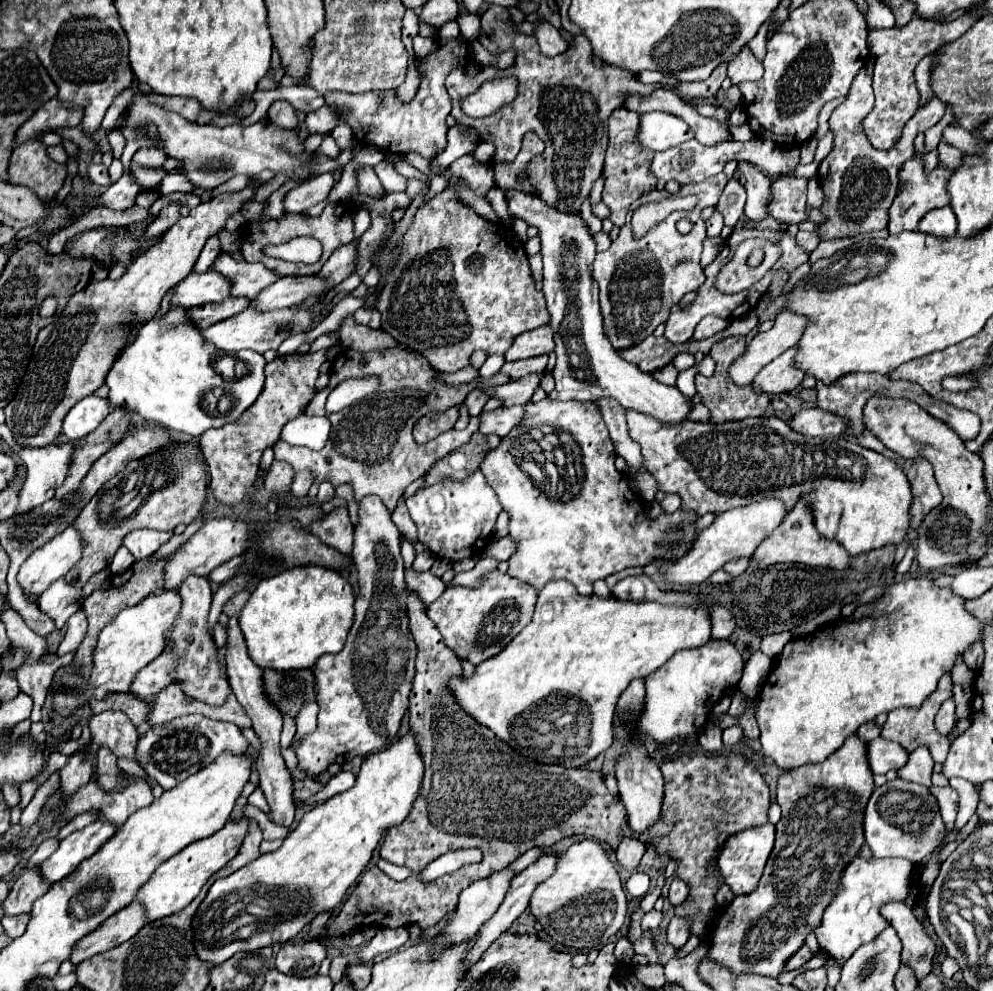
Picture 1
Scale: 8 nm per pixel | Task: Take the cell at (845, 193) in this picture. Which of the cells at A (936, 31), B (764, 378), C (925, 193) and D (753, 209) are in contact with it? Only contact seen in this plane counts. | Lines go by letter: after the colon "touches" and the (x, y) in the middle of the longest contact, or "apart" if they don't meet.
A: touches (871, 109)
B: apart
C: touches (901, 165)
D: apart

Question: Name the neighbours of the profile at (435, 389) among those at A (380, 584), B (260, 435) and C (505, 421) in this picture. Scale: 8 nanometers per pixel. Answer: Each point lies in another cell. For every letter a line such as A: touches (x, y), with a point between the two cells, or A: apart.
A: touches (379, 499)
B: touches (309, 403)
C: touches (480, 423)

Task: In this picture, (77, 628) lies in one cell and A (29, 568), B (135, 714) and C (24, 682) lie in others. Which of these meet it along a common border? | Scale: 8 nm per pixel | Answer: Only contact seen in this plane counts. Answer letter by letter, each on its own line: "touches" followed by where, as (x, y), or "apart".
A: apart
B: apart
C: touches (65, 654)

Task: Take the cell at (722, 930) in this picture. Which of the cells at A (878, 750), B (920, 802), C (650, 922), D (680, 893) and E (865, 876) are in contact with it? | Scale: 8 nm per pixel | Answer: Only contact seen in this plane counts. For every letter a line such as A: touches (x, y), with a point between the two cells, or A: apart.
A: touches (867, 760)
B: touches (863, 816)
C: apart
D: apart
E: touches (833, 892)

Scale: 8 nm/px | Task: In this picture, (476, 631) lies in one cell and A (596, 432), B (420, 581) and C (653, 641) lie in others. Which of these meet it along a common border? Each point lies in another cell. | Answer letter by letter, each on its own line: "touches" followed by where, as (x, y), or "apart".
A: touches (522, 581)
B: touches (437, 598)
C: touches (515, 636)

